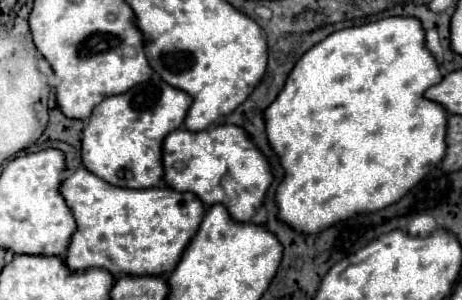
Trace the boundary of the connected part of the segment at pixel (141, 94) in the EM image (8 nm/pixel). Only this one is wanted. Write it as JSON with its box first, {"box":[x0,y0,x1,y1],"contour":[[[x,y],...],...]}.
{"box":[81,79,191,189],"contour":[[[151,79],[147,83],[141,83],[123,95],[105,97],[103,103],[99,103],[93,109],[93,113],[87,121],[87,127],[83,129],[83,139],[81,139],[83,165],[87,167],[87,171],[91,171],[99,179],[103,179],[115,187],[149,189],[149,187],[159,185],[161,177],[163,177],[161,143],[171,131],[177,131],[183,125],[189,105],[191,105],[191,97],[185,91],[165,85],[161,79]]]}

